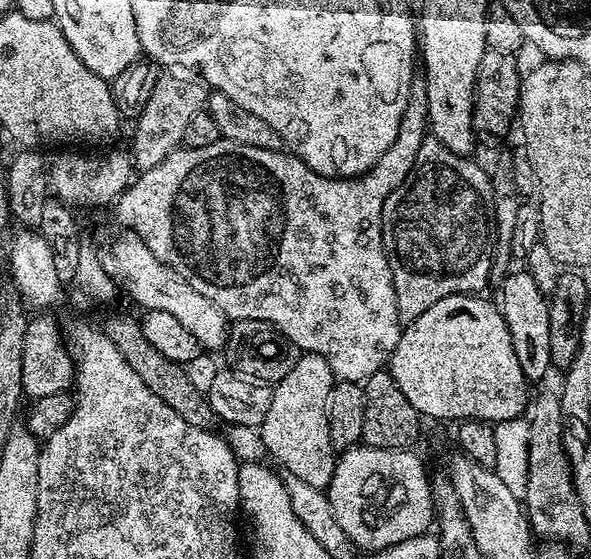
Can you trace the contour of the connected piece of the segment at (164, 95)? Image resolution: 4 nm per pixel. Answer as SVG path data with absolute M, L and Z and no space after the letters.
M168 72L165 76L157 77L154 92L150 92L150 100L146 100L146 108L135 119L136 131L132 134L130 153L132 161L141 171L150 170L162 164L172 150L183 143L186 136L186 124L194 117L194 112L205 109L208 104L209 87L203 81L192 76L175 78L175 73Z

